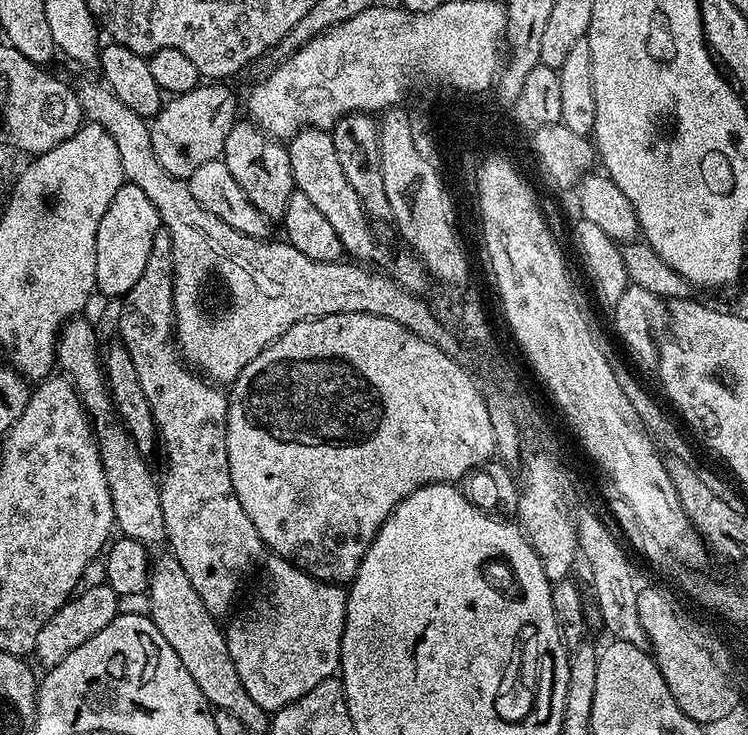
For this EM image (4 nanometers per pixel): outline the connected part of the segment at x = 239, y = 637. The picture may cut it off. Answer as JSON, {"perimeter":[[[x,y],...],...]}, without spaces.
{"perimeter":[[[272,554],[267,558],[272,579],[268,593],[226,624],[226,639],[246,694],[258,706],[275,710],[302,698],[318,682],[337,675],[348,593],[341,585],[327,584],[295,568],[281,556]]]}

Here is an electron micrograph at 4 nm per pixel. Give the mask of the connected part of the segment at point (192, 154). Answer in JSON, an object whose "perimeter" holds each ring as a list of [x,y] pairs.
{"perimeter":[[[204,82],[200,87],[181,96],[172,96],[161,107],[157,116],[151,117],[150,142],[154,142],[154,158],[166,166],[170,174],[187,178],[202,166],[202,162],[221,159],[232,125],[237,123],[236,96],[224,82]]]}

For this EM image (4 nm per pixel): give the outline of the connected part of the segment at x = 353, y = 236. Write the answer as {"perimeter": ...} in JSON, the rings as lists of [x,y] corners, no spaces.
{"perimeter":[[[304,128],[287,141],[286,147],[290,154],[290,170],[294,174],[296,191],[306,194],[306,198],[314,202],[318,214],[323,214],[326,222],[334,226],[343,251],[352,255],[349,257],[368,262],[376,252],[376,236],[372,233],[374,224],[364,213],[358,194],[354,194],[354,186],[350,186],[346,174],[342,174],[342,165],[338,163],[338,153],[334,150],[331,131]]]}

